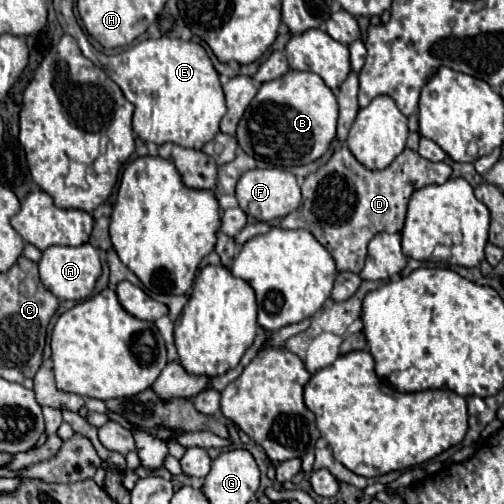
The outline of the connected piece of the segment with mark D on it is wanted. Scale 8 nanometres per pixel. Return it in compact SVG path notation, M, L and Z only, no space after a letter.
M348 146L338 148L332 158L320 166L316 172L308 174L302 184L302 208L290 212L286 218L282 218L282 228L302 228L308 230L336 260L338 272L360 272L366 260L366 246L370 238L374 238L380 232L400 232L406 218L406 206L414 190L424 188L428 184L444 184L452 174L452 168L446 162L430 162L424 160L418 152L406 148L388 168L384 170L368 170L362 166L354 154L348 150Z

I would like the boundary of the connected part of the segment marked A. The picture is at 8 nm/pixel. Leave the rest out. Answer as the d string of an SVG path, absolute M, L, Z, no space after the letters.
M92 244L82 246L50 246L42 252L40 260L40 282L60 300L84 300L92 294L96 280L102 274L100 250Z

